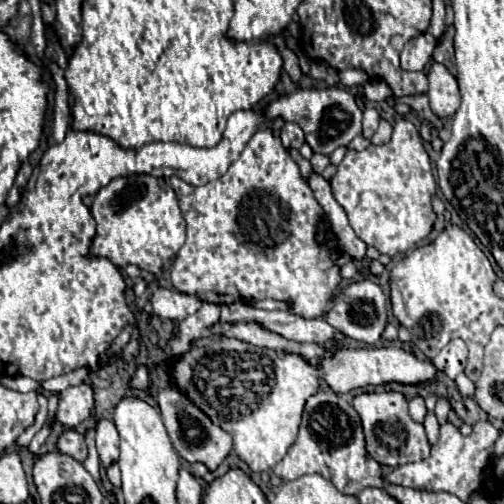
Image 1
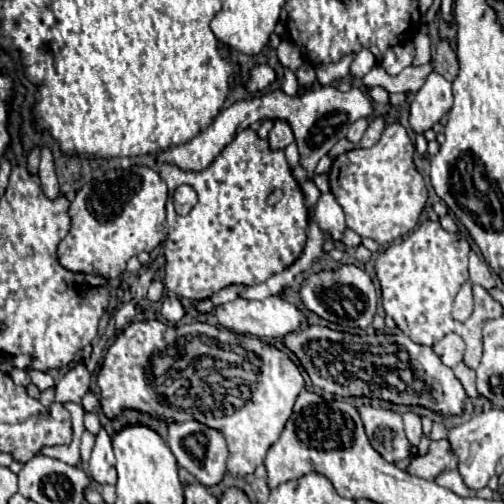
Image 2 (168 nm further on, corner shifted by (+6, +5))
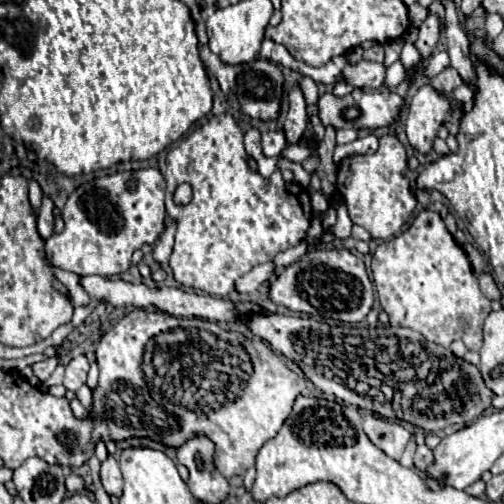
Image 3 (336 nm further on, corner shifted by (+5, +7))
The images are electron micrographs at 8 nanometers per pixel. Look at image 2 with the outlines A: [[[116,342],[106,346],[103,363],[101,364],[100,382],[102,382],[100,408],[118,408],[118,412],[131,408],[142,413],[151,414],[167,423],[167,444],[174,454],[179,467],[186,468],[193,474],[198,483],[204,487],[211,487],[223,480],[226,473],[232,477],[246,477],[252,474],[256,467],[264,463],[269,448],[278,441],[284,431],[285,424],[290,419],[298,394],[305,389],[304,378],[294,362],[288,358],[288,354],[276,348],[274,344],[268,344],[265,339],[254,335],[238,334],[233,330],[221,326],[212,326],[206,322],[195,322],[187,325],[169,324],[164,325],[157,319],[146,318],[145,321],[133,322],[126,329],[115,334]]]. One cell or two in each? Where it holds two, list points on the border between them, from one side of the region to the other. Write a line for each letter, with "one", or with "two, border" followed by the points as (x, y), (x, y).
A: two, border (167, 423), (195, 419), (217, 429), (222, 434), (228, 451), (227, 472)

